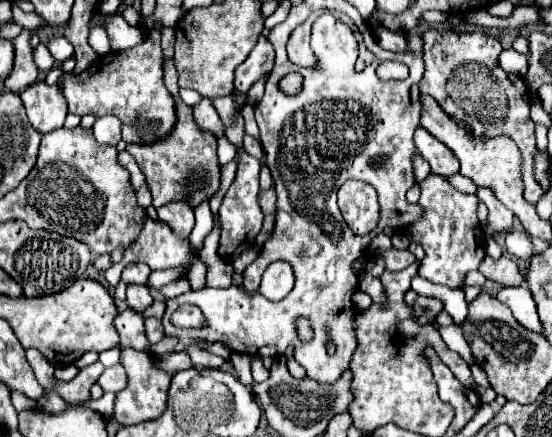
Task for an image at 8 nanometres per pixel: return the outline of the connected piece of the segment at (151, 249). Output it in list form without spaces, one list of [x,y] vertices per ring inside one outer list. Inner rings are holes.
[[[146,215],[138,239],[126,249],[124,259],[122,259],[120,263],[114,263],[114,265],[110,267],[110,271],[106,273],[106,279],[108,279],[108,283],[114,287],[114,285],[120,281],[122,269],[124,269],[128,263],[138,263],[138,261],[146,263],[152,271],[156,271],[156,269],[178,269],[178,267],[180,267],[180,269],[182,269],[182,275],[180,275],[180,277],[184,279],[196,259],[198,259],[198,257],[196,257],[196,251],[194,251],[190,239],[180,239],[180,237],[172,231],[172,227],[170,227],[168,223],[164,223],[164,221],[160,221],[160,219],[154,221],[150,215]]]

